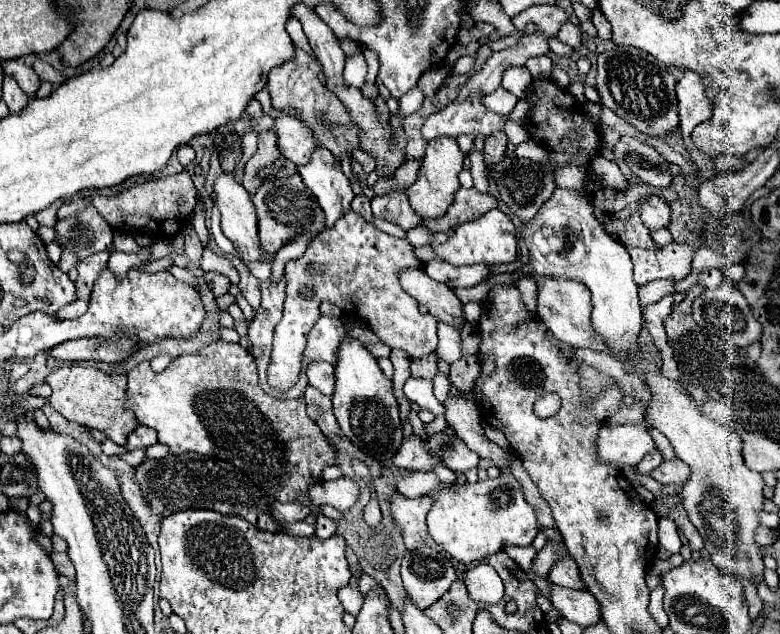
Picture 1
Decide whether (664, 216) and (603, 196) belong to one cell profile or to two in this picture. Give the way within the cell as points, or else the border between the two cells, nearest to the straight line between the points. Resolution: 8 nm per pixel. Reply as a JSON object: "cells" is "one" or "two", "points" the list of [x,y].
{"cells":"two","points":[[650,232],[649,229],[645,227],[645,224],[641,219],[640,202],[645,197],[651,195],[662,196],[665,198],[666,201]]}

